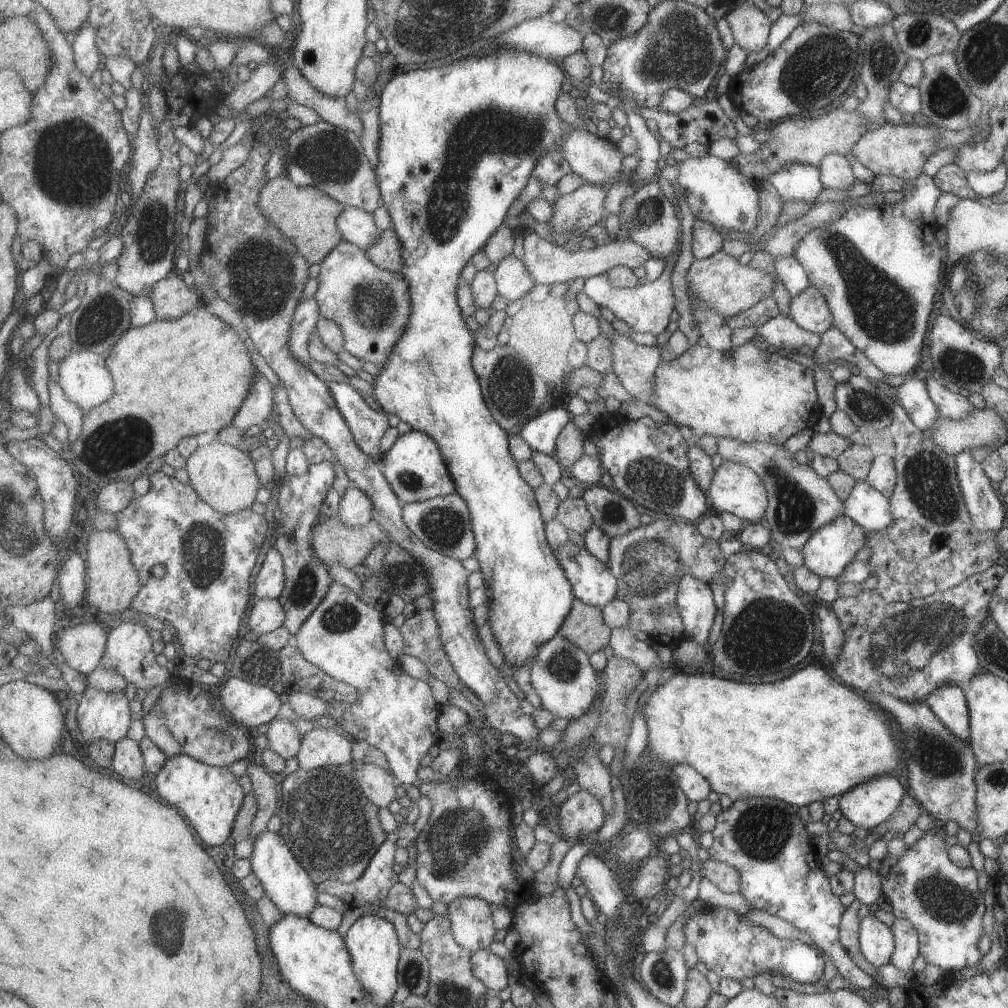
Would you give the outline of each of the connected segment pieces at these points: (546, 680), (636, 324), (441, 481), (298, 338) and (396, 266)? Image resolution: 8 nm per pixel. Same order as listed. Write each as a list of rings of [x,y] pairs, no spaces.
[[[559,633],[542,645],[540,653],[532,660],[531,667],[533,686],[542,698],[543,707],[555,718],[572,720],[585,716],[599,688],[595,672],[589,666],[587,653],[582,648]]]
[[[664,264],[665,270],[659,274],[652,282],[644,282],[633,288],[615,288],[608,283],[604,274],[587,277],[585,279],[584,293],[595,302],[598,308],[603,308],[608,316],[615,316],[635,332],[649,332],[658,335],[665,330],[669,322],[669,314],[674,309],[674,296],[672,282],[669,282],[669,274],[672,273],[671,266]]]
[[[411,428],[397,438],[384,454],[384,473],[404,504],[426,501],[435,497],[449,496],[456,492],[456,484],[440,446],[424,432]]]
[[[314,296],[303,302],[297,307],[296,314],[292,320],[291,336],[288,344],[292,350],[292,355],[296,357],[301,364],[309,366],[313,362],[309,352],[311,333],[318,328],[319,319],[323,317],[327,320],[325,312],[321,312],[318,307],[317,299]]]
[[[391,227],[385,229],[368,249],[363,249],[377,266],[396,273],[401,273],[403,268],[403,245],[397,231]]]

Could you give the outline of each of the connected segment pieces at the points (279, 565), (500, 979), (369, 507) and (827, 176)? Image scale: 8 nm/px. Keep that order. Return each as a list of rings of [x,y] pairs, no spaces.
[[[273,546],[266,555],[253,583],[253,593],[259,599],[279,599],[286,587],[284,558]]]
[[[481,949],[472,953],[473,974],[485,983],[485,986],[497,994],[510,986],[510,972],[505,959],[493,954],[490,949]]]
[[[356,486],[349,489],[341,499],[337,517],[349,527],[362,527],[374,519],[374,504],[365,491]]]
[[[827,153],[818,164],[823,188],[850,190],[857,181],[847,158],[839,153]]]

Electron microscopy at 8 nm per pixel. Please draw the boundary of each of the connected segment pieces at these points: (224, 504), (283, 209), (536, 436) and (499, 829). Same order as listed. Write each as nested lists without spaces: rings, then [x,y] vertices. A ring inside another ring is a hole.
[[[216,440],[205,447],[199,447],[188,458],[186,470],[189,474],[189,482],[197,494],[207,504],[228,515],[239,510],[250,509],[257,500],[259,488],[262,487],[253,457],[239,446],[231,446]]]
[[[287,173],[271,179],[260,194],[260,211],[289,237],[310,265],[320,265],[330,252],[344,242],[337,219],[347,207],[317,187],[300,187]]]
[[[550,408],[542,412],[541,416],[536,416],[535,419],[524,424],[519,434],[534,451],[555,456],[559,434],[569,422],[571,422],[571,414],[567,409]]]
[[[487,774],[474,779],[470,779],[466,783],[463,783],[458,776],[452,776],[451,778],[446,778],[445,781],[439,779],[435,781],[426,781],[418,785],[418,790],[420,794],[425,795],[431,802],[432,811],[428,821],[418,834],[417,839],[415,840],[415,846],[417,850],[417,859],[416,859],[416,876],[417,881],[426,889],[426,892],[431,896],[432,900],[440,900],[445,902],[445,904],[450,905],[455,899],[459,899],[464,896],[476,896],[482,899],[487,900],[493,906],[498,907],[504,905],[508,910],[515,911],[517,905],[521,903],[526,903],[527,898],[531,898],[531,892],[535,893],[533,886],[522,883],[520,880],[517,880],[516,874],[512,869],[513,862],[513,851],[512,851],[512,836],[511,827],[512,827],[512,816],[510,808],[512,807],[512,800],[514,795],[510,792],[509,788],[503,789],[499,787],[496,782],[495,777],[488,777]]]

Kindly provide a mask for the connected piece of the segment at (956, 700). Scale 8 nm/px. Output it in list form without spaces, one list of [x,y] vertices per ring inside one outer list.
[[[944,684],[929,691],[924,702],[952,735],[969,742],[968,712],[963,690],[959,685]]]

